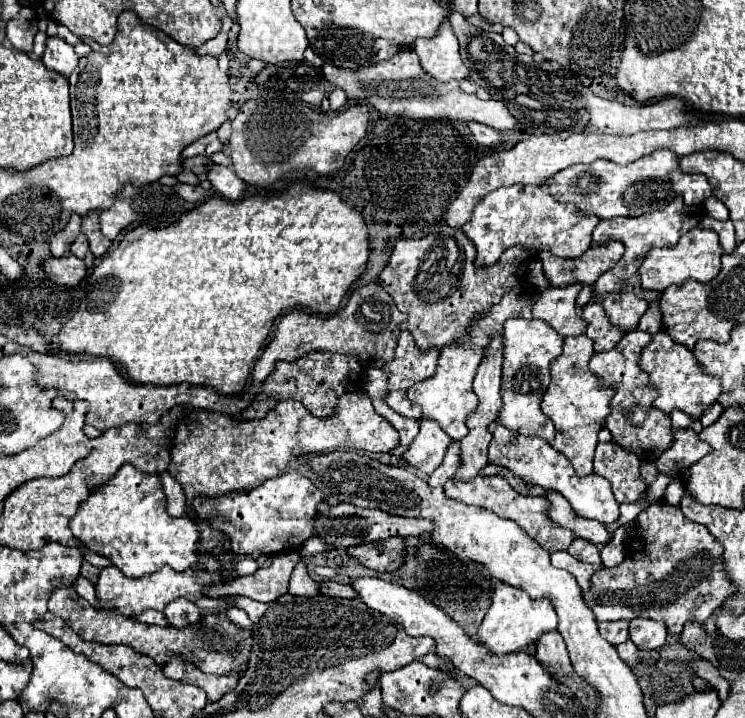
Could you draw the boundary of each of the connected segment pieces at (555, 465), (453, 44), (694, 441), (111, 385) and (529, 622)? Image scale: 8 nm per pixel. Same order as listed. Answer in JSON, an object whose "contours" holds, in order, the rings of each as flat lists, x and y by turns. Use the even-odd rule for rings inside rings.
{"contours":[[[494,421,490,425,490,433,492,433,492,443,490,443,490,463,500,465,510,469,514,475,528,479,534,485,540,485,544,489,552,489,562,493,568,503,572,505,572,509,586,519,596,519,600,523,614,523,620,517,620,507,618,501,614,499,614,493,610,489,610,483,592,473,588,477,576,477,572,463,558,453,548,441,544,439,536,439,536,437,524,437,520,433,514,433,510,429,506,429,500,421]],[[448,19,442,21,434,37,430,39,418,37,412,45,412,51,420,57,422,69,438,81,468,77,468,67,462,63,458,51,458,39]],[[680,431,680,435,676,435,672,447,660,455,660,459,656,461,656,467,660,473,668,473,674,479,686,481,688,467,692,463,700,461,710,449,712,447,708,443,700,441,694,431]],[[28,353,28,359,38,367,36,375,36,385,40,389,56,389,56,391,70,391,78,399,88,401,89,410,85,422,98,431,104,429,120,429,122,425,136,421,136,423,156,423,162,413,172,409,176,403,184,403,188,399,186,393,178,393,176,401,176,387,144,387,126,381,120,377,116,367,112,365,110,359,62,359,62,357,50,357,50,355,40,355,40,353]],[[496,581,490,609,478,627,478,643,488,649,492,655,510,655,524,649,530,643,536,643,540,635,554,631,558,625,556,613,552,611,552,603,546,599,530,599,526,591,520,591,508,583]]]}

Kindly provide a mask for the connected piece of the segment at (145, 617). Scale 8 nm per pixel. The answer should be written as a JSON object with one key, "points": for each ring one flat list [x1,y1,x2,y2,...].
{"points":[[144,611,140,615,132,615,132,619,140,621,140,623,148,623,148,625,168,627,168,619,164,619,164,613,162,611]]}

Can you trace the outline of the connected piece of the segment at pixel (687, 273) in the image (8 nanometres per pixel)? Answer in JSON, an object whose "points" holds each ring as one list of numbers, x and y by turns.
{"points":[[694,227,686,235,680,237,678,245,664,247,664,249,652,249,648,257,644,257,638,269,640,279,642,279,642,289,662,293,668,285,682,285,686,279,708,283,720,271,720,257,722,257,722,247,718,243,718,235,710,229]]}

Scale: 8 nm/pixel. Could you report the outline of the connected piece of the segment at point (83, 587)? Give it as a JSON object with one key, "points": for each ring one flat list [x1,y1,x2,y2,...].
{"points":[[78,577,78,581,76,581,76,591,78,591,78,595,80,595,80,597,84,597,84,599,86,599,90,605,98,607,100,599,96,597,94,585,92,585,92,583,88,583,84,577]]}

